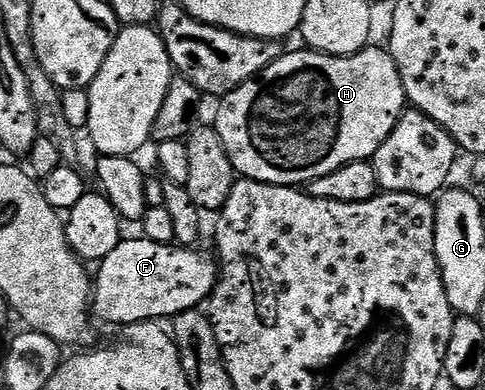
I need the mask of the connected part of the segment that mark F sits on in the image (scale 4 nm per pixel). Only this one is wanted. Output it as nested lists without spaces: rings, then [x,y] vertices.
[[[136,235],[132,241],[120,240],[105,260],[98,262],[99,274],[93,277],[93,313],[111,325],[142,326],[144,321],[162,322],[162,317],[173,319],[190,309],[199,309],[200,306],[214,293],[219,284],[220,266],[216,258],[202,253],[199,247],[184,247],[178,243],[162,245],[148,241],[142,235]]]

